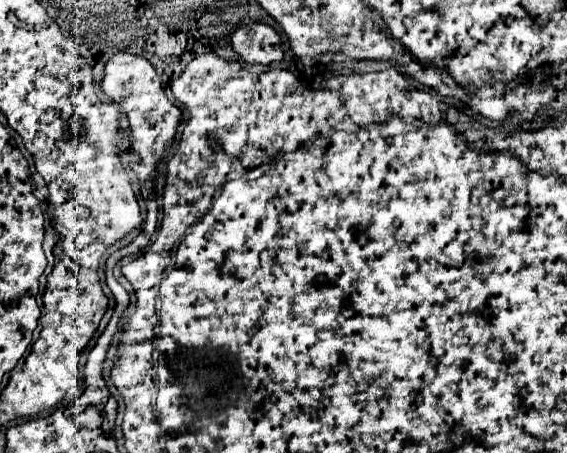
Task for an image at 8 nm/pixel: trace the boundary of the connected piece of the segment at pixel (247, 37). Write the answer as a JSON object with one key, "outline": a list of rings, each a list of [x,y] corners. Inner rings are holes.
{"outline":[[[267,24],[239,26],[231,36],[233,50],[249,64],[271,64],[283,58],[281,38]]]}

